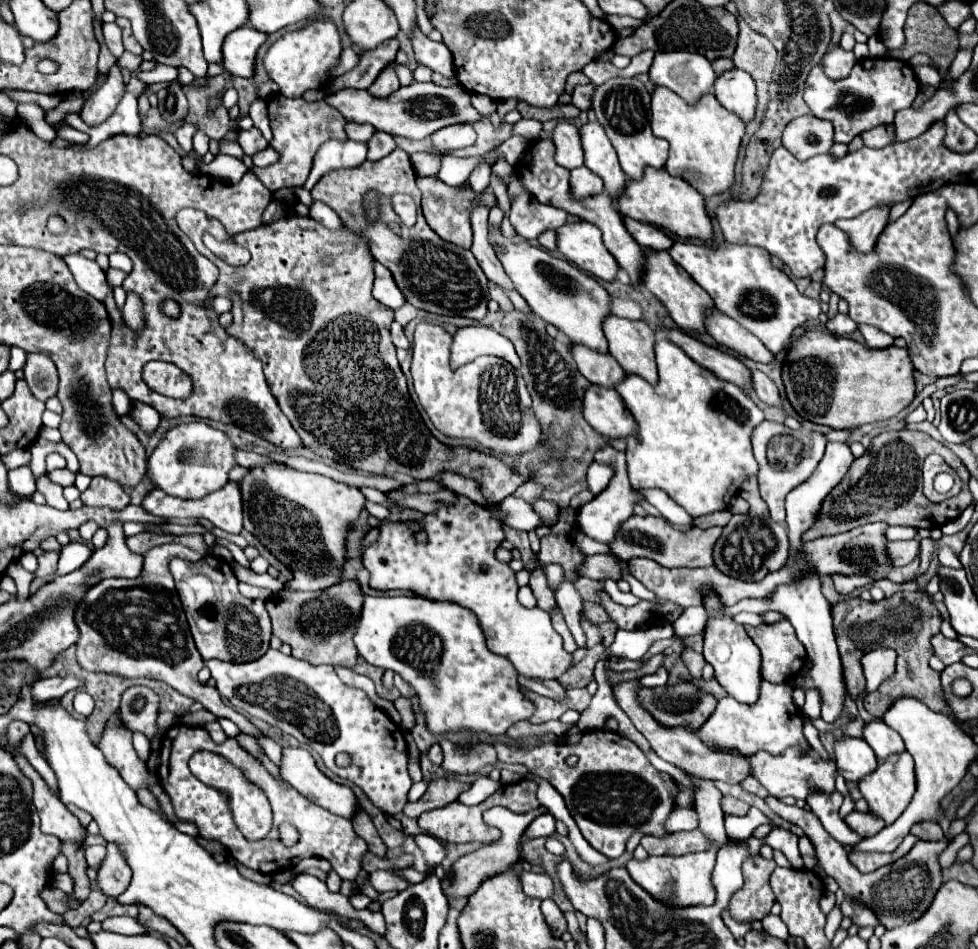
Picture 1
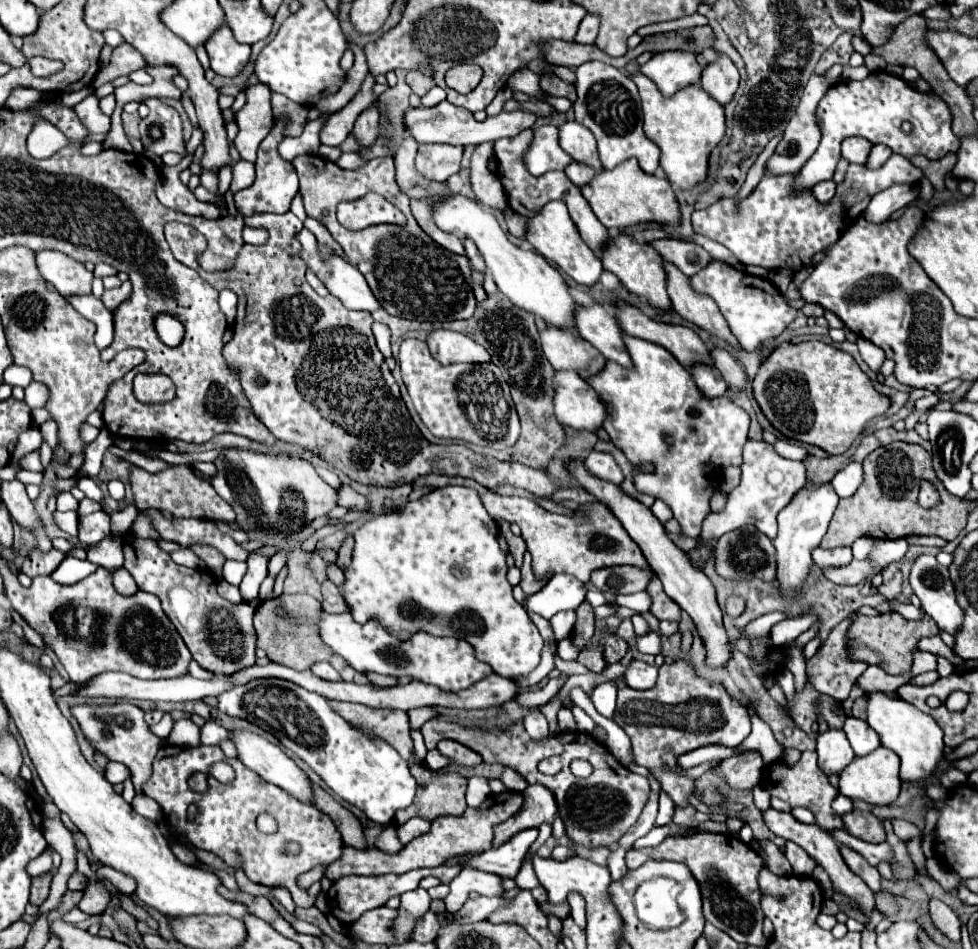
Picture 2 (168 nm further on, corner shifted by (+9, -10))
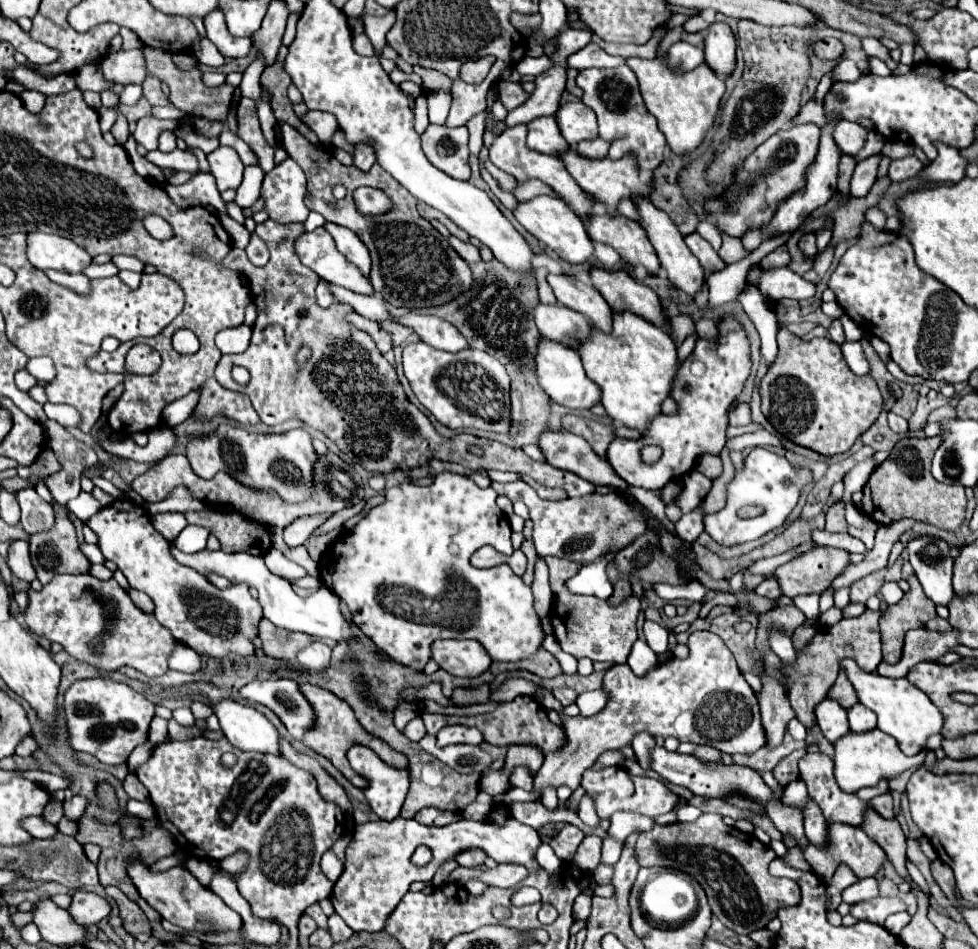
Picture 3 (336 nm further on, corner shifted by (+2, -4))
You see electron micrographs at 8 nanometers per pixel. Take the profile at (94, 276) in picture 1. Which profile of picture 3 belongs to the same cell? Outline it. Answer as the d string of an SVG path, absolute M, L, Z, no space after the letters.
M27 234L27 258L39 270L83 272L91 264L91 256L73 240L55 234Z

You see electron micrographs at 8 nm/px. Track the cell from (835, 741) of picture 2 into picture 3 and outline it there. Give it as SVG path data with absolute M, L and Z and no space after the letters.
M825 698L821 704L817 704L815 716L817 716L819 728L821 728L823 736L829 740L829 744L835 744L839 738L843 738L851 732L847 712L829 698Z

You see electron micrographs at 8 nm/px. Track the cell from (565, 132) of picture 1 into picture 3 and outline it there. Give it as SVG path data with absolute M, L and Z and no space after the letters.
M545 116L541 120L533 120L529 126L527 134L527 148L549 154L549 156L561 156L569 150L569 144L559 132L557 120L553 116Z

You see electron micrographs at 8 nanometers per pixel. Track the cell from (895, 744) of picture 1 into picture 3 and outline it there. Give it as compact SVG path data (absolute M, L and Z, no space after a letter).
M855 704L853 708L847 710L847 714L849 714L849 726L851 726L851 730L857 732L857 734L861 734L861 732L871 732L871 730L877 728L877 718L875 718L875 714L873 714L869 708L865 708L863 704Z

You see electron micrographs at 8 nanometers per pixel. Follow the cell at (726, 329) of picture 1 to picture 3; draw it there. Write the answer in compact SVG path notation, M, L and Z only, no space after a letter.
M645 198L645 200L633 200L633 202L637 204L637 208L639 208L639 212L641 212L641 220L639 220L639 222L641 222L641 226L647 230L647 236L649 236L649 240L651 240L651 244L653 244L657 256L659 256L661 266L663 266L665 272L667 272L669 282L671 282L675 288L679 288L681 292L689 294L689 296L695 296L697 292L701 292L703 286L705 286L705 272L703 272L699 260L697 260L697 258L689 252L689 248L683 244L683 236L679 234L677 226L671 222L671 218L669 218L665 212L657 210L657 208L651 204L651 200L647 200L647 198Z

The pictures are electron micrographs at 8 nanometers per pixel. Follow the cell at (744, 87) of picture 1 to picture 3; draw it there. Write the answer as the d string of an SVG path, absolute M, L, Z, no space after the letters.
M723 22L709 26L709 36L705 38L705 64L723 80L727 80L737 64L737 44L731 28Z

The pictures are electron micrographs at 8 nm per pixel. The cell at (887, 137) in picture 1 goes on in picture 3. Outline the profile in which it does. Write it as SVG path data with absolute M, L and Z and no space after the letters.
M841 120L833 132L837 146L849 156L857 156L857 152L865 146L867 134L869 134L867 128L855 122L847 122L847 120Z

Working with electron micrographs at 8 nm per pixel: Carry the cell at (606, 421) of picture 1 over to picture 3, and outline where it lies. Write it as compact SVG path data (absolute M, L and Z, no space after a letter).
M541 338L539 352L535 358L535 368L541 388L549 394L553 402L567 406L571 410L589 410L601 402L601 388L587 378L581 364L581 356L577 354L575 348L569 348L565 344L551 344L549 340Z

